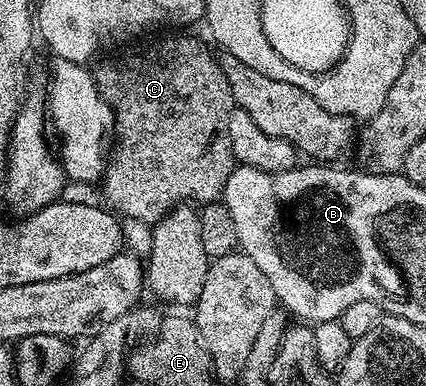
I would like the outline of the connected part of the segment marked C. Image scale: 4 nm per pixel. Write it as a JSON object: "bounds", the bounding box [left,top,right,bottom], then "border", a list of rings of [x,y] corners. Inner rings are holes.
{"bounds":[93,38,237,224],"border":[[[163,38],[160,42],[153,43],[148,50],[141,51],[140,54],[123,54],[120,58],[107,58],[99,67],[94,67],[93,73],[100,94],[115,113],[113,149],[110,151],[107,169],[103,171],[101,179],[102,197],[104,194],[111,201],[109,206],[112,211],[120,215],[127,214],[123,216],[136,222],[154,224],[177,206],[187,203],[206,204],[222,199],[225,184],[237,165],[233,156],[233,144],[229,144],[229,116],[237,107],[233,100],[233,92],[229,92],[229,80],[225,80],[225,72],[221,72],[219,59],[214,53],[211,55],[195,38]]]}

